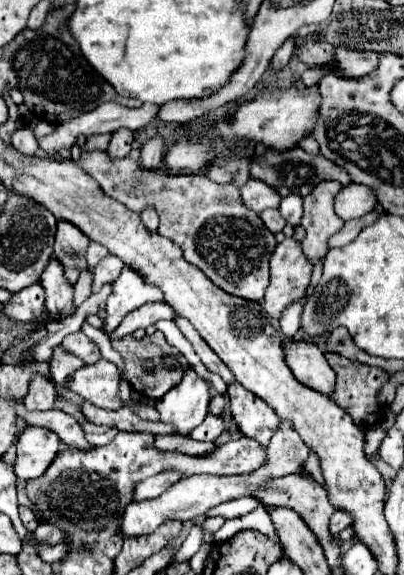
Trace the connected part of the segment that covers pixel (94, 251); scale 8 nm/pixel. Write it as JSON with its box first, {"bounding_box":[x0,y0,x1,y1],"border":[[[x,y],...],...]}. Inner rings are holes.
{"bounding_box":[87,243,109,269],"border":[[[91,243],[89,249],[87,249],[87,261],[89,261],[89,267],[93,269],[101,259],[105,259],[109,255],[109,251],[103,247],[103,245],[97,245],[97,243]]]}

